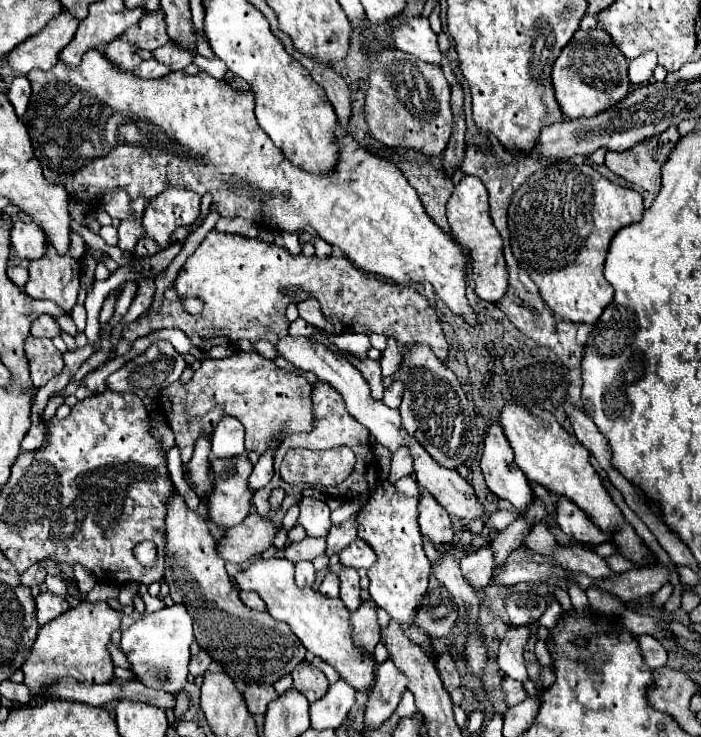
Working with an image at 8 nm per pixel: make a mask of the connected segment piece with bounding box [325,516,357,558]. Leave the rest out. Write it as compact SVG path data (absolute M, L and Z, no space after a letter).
M357 516L331 528L331 532L327 534L327 550L325 550L327 558L333 554L339 554L343 548L347 548L357 538L355 536L355 522L357 522Z

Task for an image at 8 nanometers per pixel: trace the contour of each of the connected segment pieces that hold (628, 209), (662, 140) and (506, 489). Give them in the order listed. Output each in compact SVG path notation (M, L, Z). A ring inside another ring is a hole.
M569 160L551 162L549 166L531 174L511 198L509 232L513 256L517 258L519 268L523 268L537 284L539 294L555 314L575 324L595 324L601 312L613 300L613 286L603 276L603 264L609 244L617 230L631 222L639 222L643 210L643 198L639 192L609 182L591 164L575 164ZM583 224L593 226L587 238L583 238Z
M667 128L663 134L635 144L635 148L625 152L607 152L605 166L631 184L657 196L661 188L661 166L667 162L679 138L677 128Z
M493 424L487 432L481 470L489 490L497 498L511 502L517 512L525 512L533 502L533 490L527 484L523 472L519 472L517 464L513 462L513 450L499 424Z

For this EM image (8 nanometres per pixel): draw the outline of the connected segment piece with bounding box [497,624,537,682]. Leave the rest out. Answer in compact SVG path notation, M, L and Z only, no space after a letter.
M525 624L525 626L519 626L519 628L509 628L509 632L505 634L505 638L499 646L499 656L497 656L499 670L505 676L519 680L519 682L527 680L523 648L525 648L525 644L531 638L535 628L537 628L537 624Z

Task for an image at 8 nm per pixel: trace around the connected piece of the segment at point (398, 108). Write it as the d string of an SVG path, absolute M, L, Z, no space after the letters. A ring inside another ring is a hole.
M383 50L371 66L365 112L369 132L387 146L405 146L425 156L441 156L451 136L451 88L441 68L423 64L401 50Z

